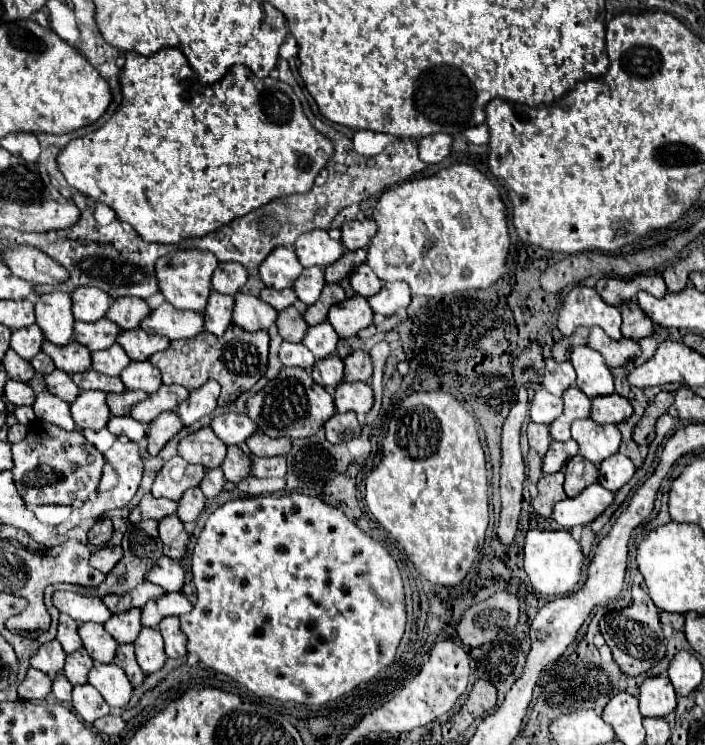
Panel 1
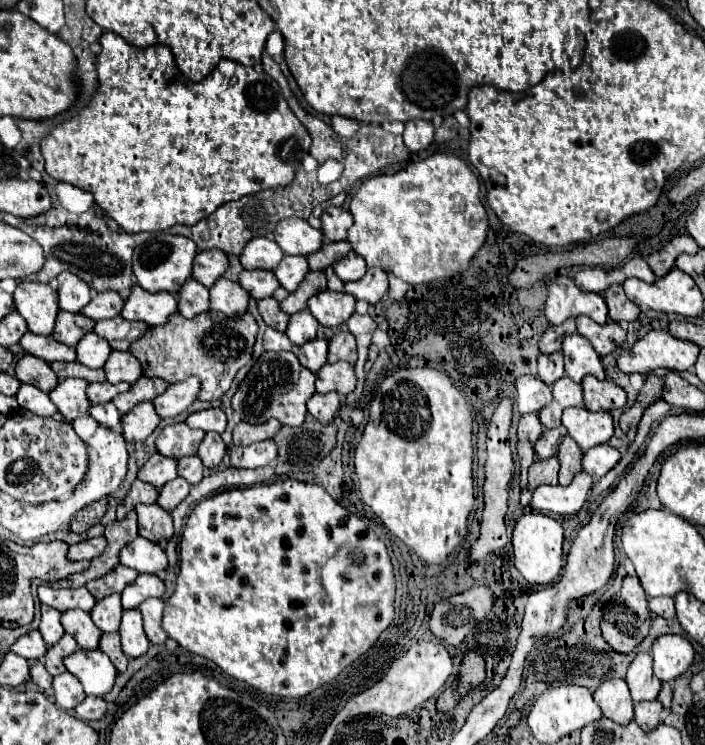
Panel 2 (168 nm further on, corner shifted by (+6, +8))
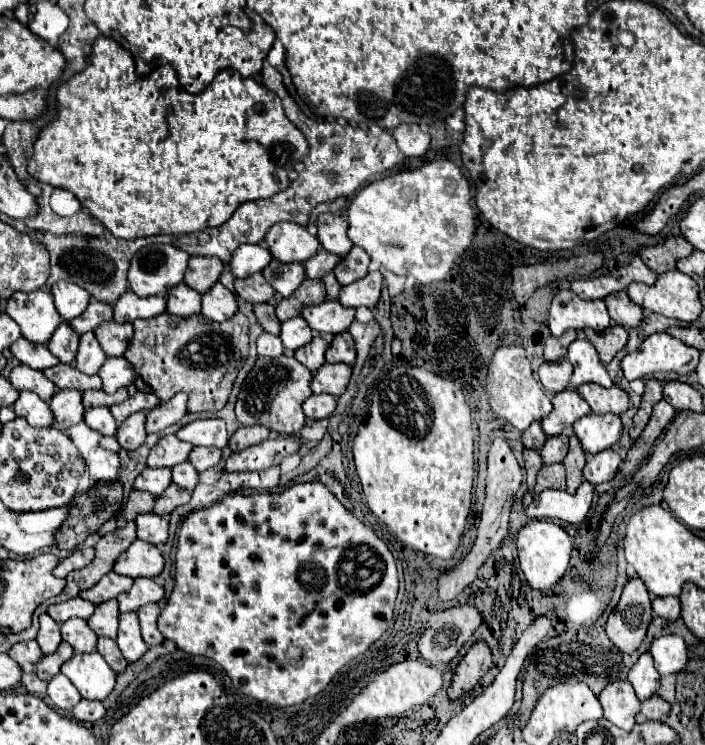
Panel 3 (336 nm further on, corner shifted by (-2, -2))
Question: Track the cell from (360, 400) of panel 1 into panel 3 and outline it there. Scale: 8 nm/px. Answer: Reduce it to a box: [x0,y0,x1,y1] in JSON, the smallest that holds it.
[312,362,352,396]

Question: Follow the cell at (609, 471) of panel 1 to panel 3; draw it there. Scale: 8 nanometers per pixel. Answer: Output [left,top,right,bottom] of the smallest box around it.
[582,450,622,486]

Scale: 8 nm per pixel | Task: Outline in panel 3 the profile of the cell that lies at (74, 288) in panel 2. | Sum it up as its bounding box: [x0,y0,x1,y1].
[52,282,90,320]

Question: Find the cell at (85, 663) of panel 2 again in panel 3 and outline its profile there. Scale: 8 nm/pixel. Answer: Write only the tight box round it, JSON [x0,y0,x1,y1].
[60,654,116,700]

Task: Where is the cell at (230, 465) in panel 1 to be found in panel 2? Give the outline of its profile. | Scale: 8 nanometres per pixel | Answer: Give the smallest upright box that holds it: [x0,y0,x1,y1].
[198,432,228,470]

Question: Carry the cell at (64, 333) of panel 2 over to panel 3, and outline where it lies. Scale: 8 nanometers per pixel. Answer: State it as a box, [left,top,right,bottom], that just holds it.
[48,322,80,364]

